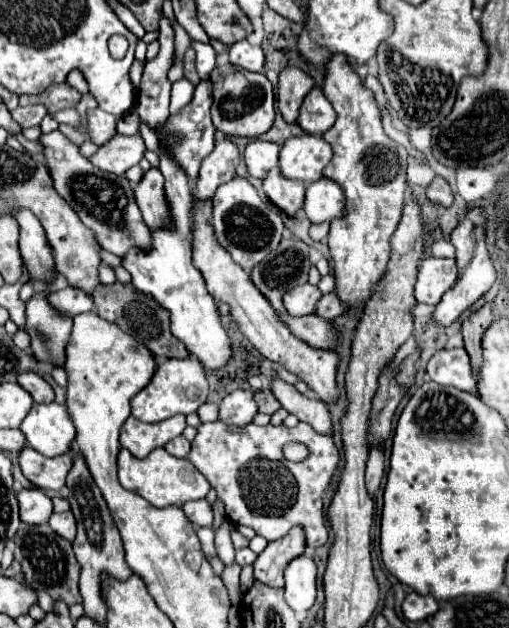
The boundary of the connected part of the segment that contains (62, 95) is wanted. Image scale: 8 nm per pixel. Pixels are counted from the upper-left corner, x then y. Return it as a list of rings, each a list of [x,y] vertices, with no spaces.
[[[56,83],[50,85],[44,93],[40,95],[20,95],[20,105],[44,105],[48,109],[48,113],[56,113],[68,107],[76,107],[80,101],[80,93],[70,87],[68,83]]]

